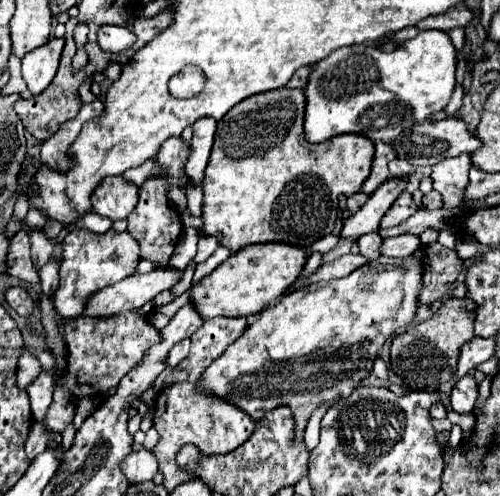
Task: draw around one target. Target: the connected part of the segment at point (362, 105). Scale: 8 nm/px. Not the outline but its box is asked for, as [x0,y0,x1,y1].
[304,30,456,144]

